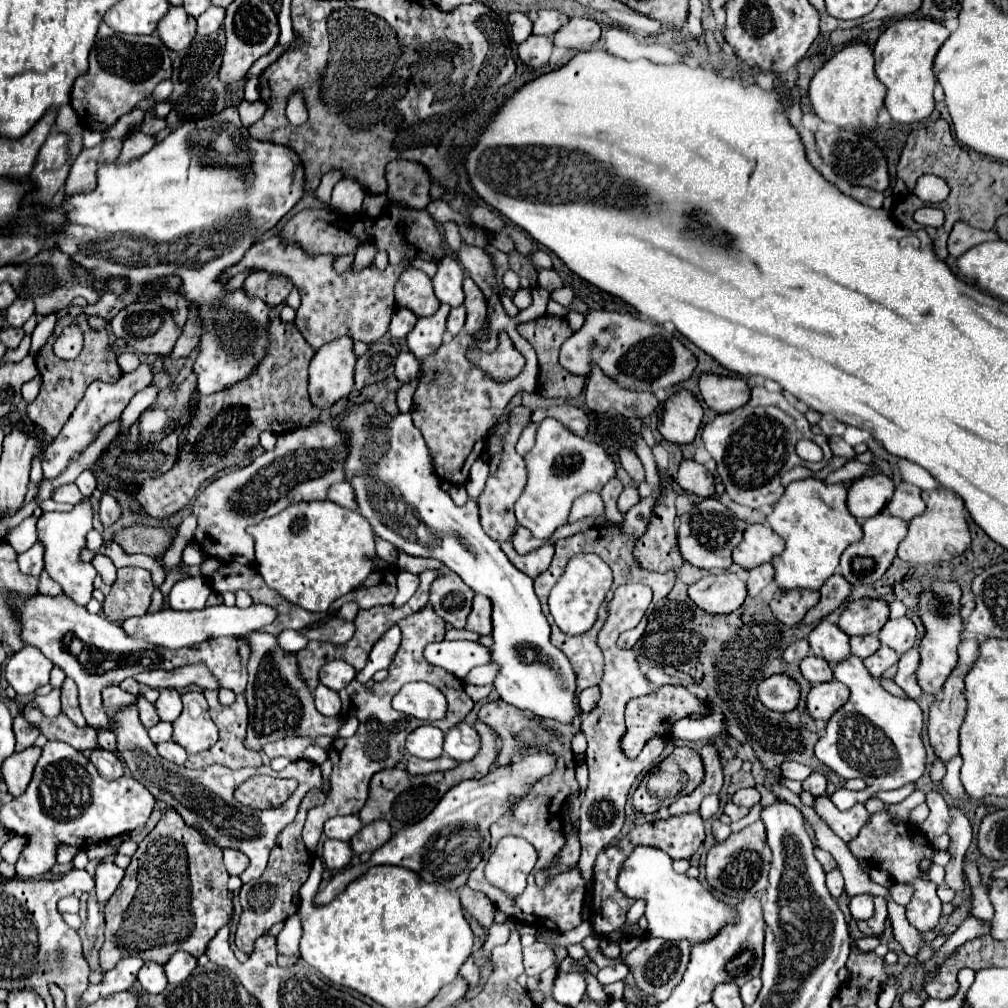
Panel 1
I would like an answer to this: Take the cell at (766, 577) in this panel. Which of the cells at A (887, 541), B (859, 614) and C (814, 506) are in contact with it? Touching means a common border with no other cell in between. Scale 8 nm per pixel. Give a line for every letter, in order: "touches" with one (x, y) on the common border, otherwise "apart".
A: apart
B: apart
C: touches (774, 570)

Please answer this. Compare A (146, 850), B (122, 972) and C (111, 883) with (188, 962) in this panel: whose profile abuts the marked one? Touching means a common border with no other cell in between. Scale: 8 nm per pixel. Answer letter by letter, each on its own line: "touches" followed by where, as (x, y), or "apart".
A: touches (180, 950)
B: apart
C: apart

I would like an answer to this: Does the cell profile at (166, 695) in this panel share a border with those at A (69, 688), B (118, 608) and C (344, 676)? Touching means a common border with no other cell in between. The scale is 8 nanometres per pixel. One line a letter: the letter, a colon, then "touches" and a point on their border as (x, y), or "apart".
A: apart
B: apart
C: apart

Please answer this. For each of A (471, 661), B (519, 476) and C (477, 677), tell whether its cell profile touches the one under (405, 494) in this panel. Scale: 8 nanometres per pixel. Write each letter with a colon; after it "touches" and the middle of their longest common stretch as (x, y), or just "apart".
A: touches (488, 655)
B: touches (479, 509)
C: touches (496, 671)

